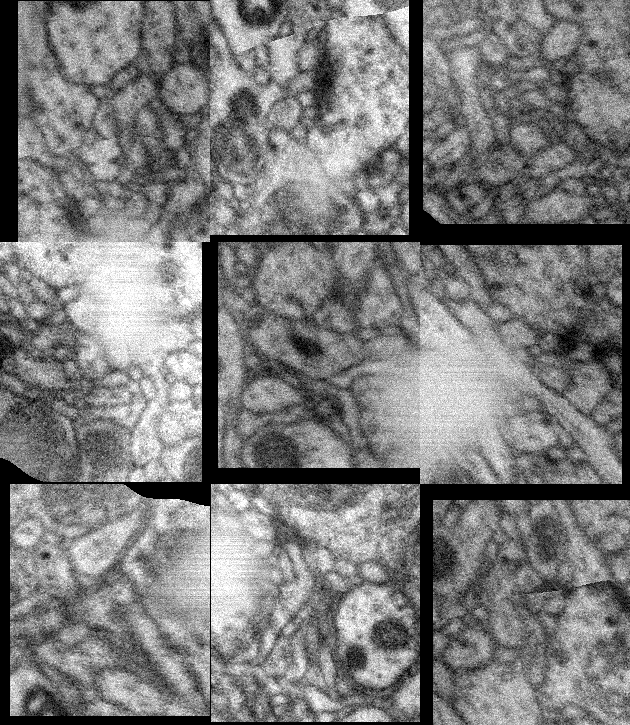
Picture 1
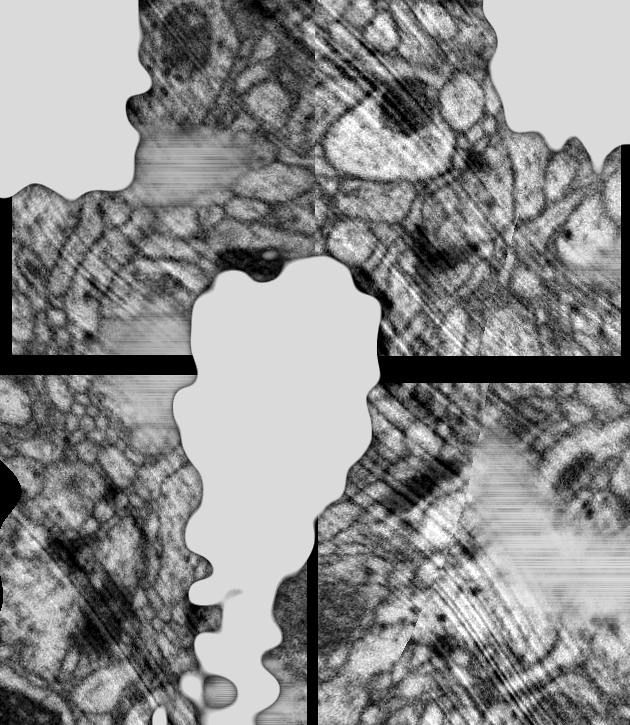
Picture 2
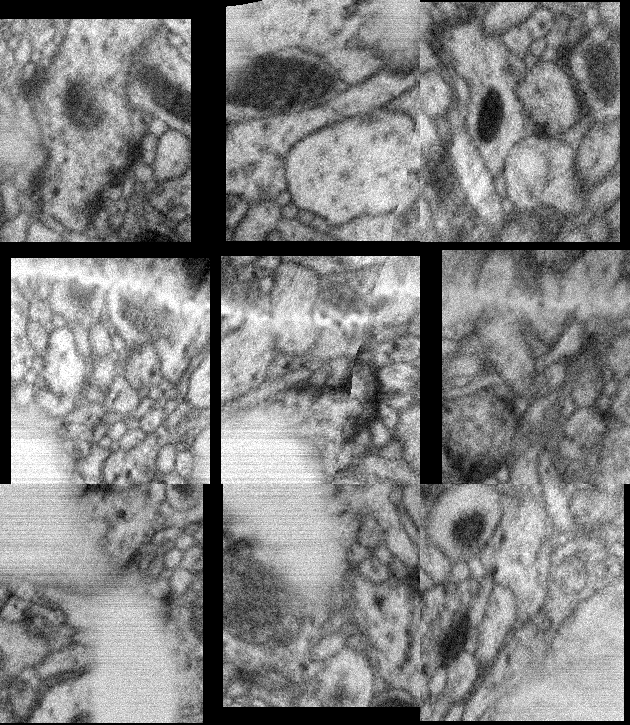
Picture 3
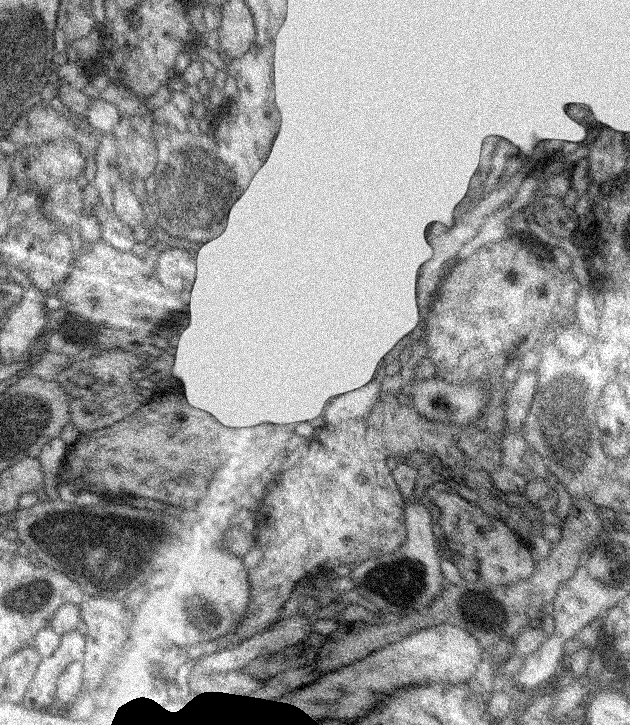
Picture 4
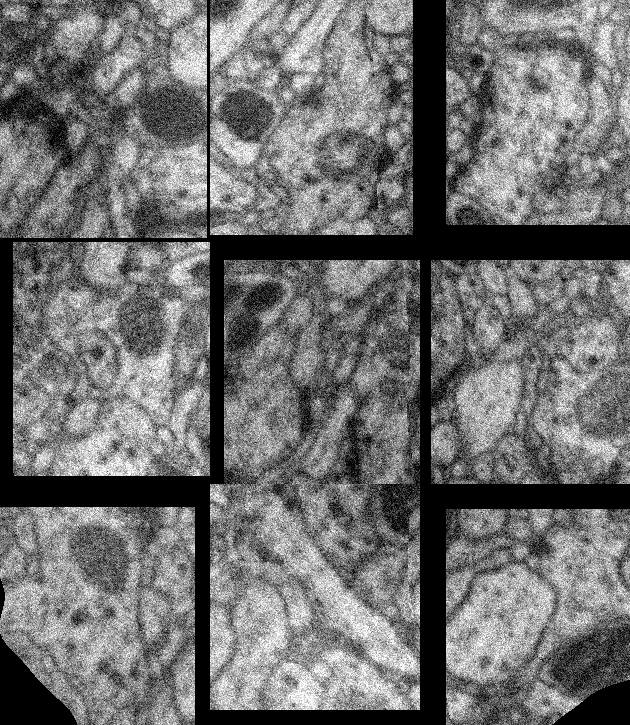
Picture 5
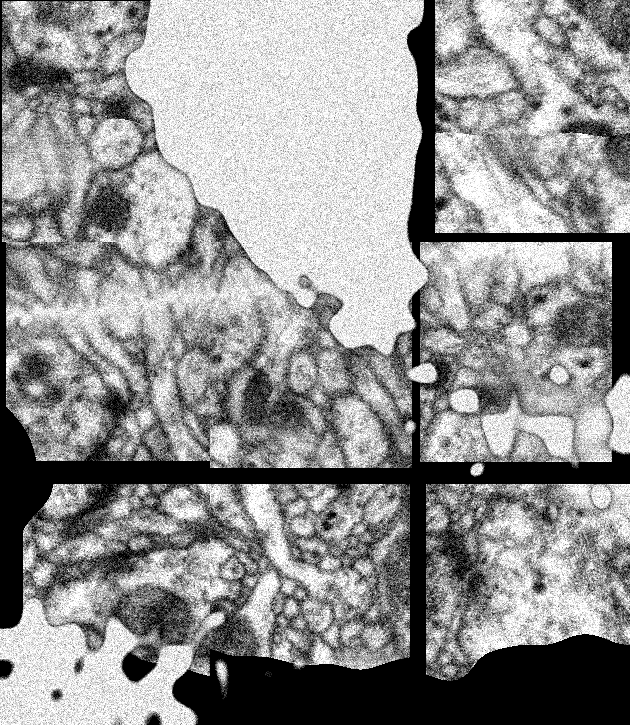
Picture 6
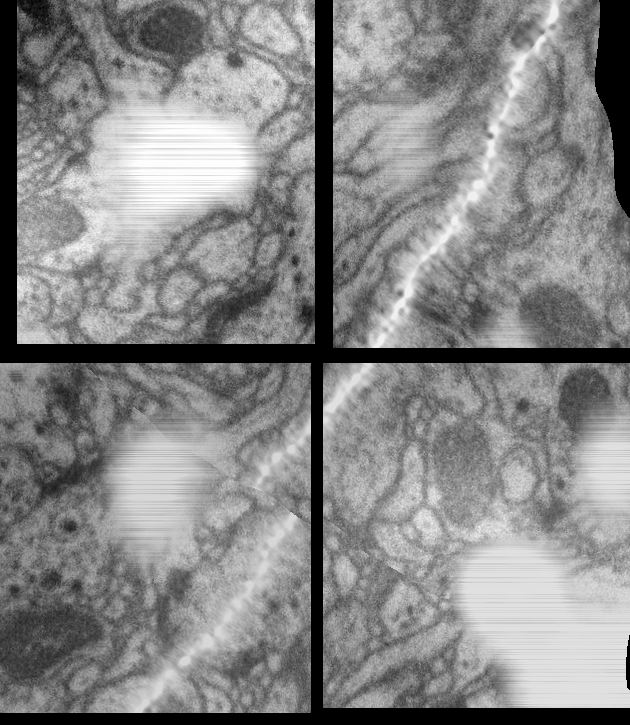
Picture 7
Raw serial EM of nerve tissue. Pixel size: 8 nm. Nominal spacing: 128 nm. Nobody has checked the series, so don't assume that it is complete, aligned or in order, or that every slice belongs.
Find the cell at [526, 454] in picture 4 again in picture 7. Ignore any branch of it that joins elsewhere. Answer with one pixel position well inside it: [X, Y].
[432, 536]

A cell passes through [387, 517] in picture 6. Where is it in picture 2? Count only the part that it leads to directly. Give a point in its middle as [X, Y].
[150, 440]

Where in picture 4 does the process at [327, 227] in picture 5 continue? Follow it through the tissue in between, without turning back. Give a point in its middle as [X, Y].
[352, 405]

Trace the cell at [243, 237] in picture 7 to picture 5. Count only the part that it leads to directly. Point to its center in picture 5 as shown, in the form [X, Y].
[485, 400]

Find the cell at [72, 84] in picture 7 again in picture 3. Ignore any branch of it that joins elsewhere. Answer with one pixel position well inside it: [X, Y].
[174, 153]

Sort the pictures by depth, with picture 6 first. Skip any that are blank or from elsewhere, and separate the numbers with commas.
6, 2, 1, 3, 5, 4, 7

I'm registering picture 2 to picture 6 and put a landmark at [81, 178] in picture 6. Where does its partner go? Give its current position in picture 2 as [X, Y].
[433, 78]

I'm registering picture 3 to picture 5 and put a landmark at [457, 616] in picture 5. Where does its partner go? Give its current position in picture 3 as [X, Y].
[382, 200]

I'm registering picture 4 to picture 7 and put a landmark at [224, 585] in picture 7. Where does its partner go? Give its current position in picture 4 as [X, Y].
[317, 477]

